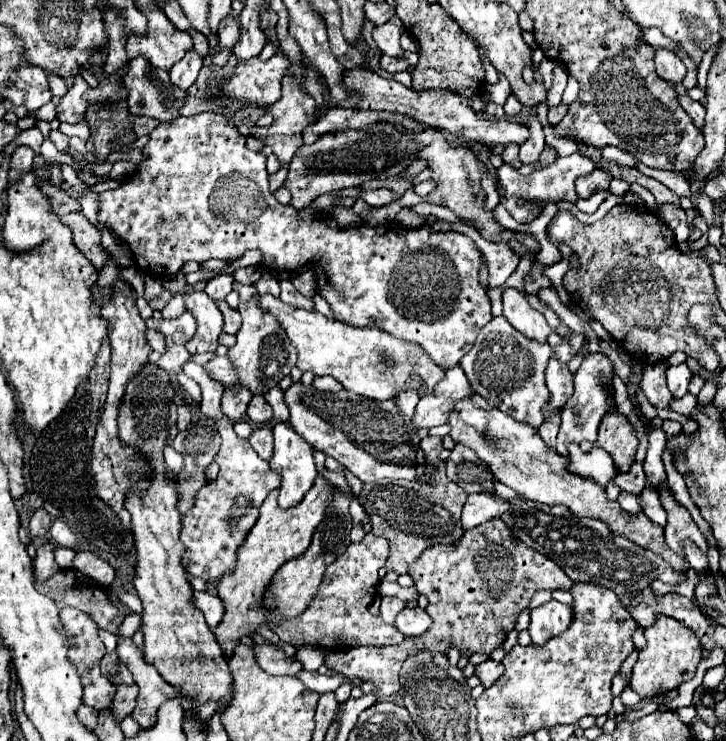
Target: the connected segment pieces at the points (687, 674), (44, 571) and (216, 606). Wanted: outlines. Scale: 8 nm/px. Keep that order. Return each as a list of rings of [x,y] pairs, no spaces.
[[[659,615],[657,621],[644,630],[644,636],[647,643],[639,653],[629,682],[637,694],[644,698],[653,697],[656,692],[675,689],[695,677],[695,669],[701,661],[701,643],[689,627],[677,623],[677,619]]]
[[[45,543],[37,549],[37,557],[35,557],[35,577],[37,579],[49,579],[53,573],[59,571],[53,551],[55,551],[55,543]]]
[[[195,591],[193,593],[193,605],[205,615],[207,625],[211,629],[215,629],[217,623],[221,621],[221,617],[223,617],[223,603],[215,595],[211,595],[211,593]]]

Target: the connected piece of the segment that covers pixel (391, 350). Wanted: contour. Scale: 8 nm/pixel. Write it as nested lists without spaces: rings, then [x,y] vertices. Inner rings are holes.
[[[273,295],[259,297],[259,305],[265,311],[269,311],[281,323],[283,331],[289,335],[289,341],[297,349],[297,367],[301,371],[311,371],[313,375],[331,375],[343,385],[343,389],[353,391],[357,395],[377,401],[391,399],[395,391],[401,389],[411,375],[419,375],[425,381],[423,395],[429,395],[445,375],[443,369],[439,369],[419,345],[401,341],[385,331],[371,327],[361,329],[341,323],[337,319],[329,319],[321,313],[289,307]],[[387,359],[393,359],[393,367],[385,365]]]

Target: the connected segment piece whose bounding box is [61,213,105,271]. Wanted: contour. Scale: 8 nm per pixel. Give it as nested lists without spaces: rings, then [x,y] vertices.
[[[69,213],[69,215],[61,217],[61,221],[67,227],[71,227],[73,239],[75,239],[75,245],[79,247],[79,251],[83,251],[83,255],[93,263],[93,267],[97,271],[101,271],[101,267],[105,265],[105,249],[101,245],[99,229],[95,225],[91,225],[83,213]]]

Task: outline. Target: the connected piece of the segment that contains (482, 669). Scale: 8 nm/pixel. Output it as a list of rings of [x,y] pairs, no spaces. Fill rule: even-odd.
[[[487,659],[475,667],[475,675],[481,679],[483,687],[491,687],[503,675],[503,671],[505,671],[503,665],[493,659]]]

